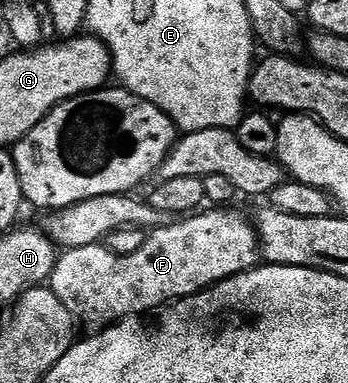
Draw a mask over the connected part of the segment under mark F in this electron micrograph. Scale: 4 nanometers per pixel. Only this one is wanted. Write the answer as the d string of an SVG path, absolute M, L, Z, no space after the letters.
M203 210L169 222L163 228L156 228L144 239L137 254L118 256L102 243L68 248L56 259L49 287L57 294L57 298L61 298L65 310L69 310L76 321L99 324L95 326L110 326L124 320L126 316L151 314L174 301L185 300L231 276L250 272L260 263L261 252L257 247L254 223L248 217L246 220L239 212L227 211L231 210Z

